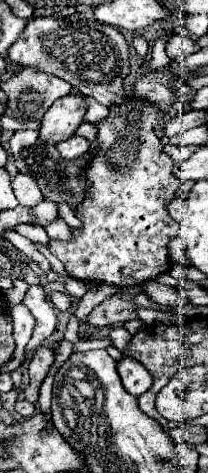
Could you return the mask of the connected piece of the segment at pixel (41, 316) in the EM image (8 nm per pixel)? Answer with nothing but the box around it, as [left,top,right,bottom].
[22,268,56,358]

